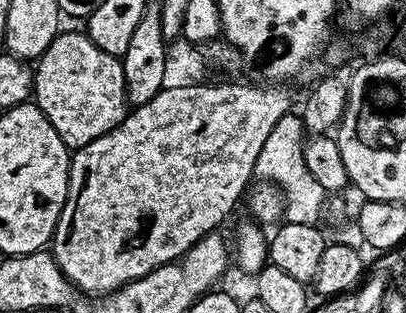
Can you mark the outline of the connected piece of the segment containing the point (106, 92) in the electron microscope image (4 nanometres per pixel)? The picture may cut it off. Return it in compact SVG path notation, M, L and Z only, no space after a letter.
M64 30L45 49L45 53L34 64L35 89L33 102L36 107L49 117L49 125L57 129L57 137L65 141L68 149L78 149L89 145L89 141L97 141L105 133L109 133L127 116L129 104L125 93L125 73L118 55L105 53L105 49L97 49L93 41L82 30Z

